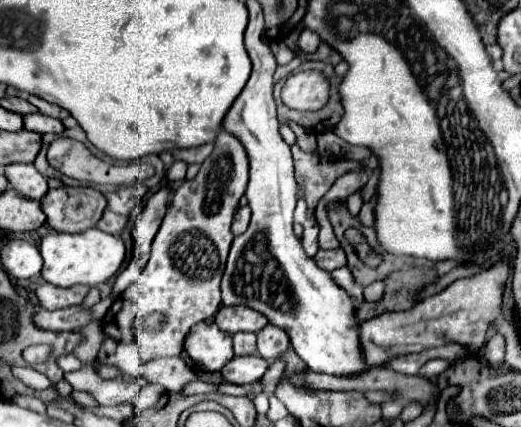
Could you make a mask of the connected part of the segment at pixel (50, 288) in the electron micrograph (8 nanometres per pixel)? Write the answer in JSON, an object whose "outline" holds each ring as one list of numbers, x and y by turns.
{"outline":[[46,281,34,287,34,295,38,297,44,309,64,309,72,305,80,305,88,293,86,285,74,285,68,289,60,289,56,285,48,285]]}

